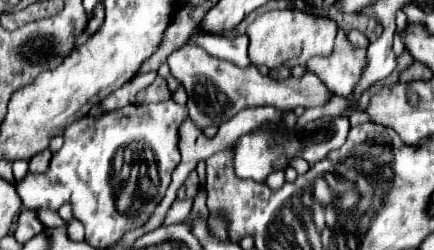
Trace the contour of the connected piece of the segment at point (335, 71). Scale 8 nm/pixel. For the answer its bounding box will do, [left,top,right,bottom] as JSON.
[307,39,367,95]

